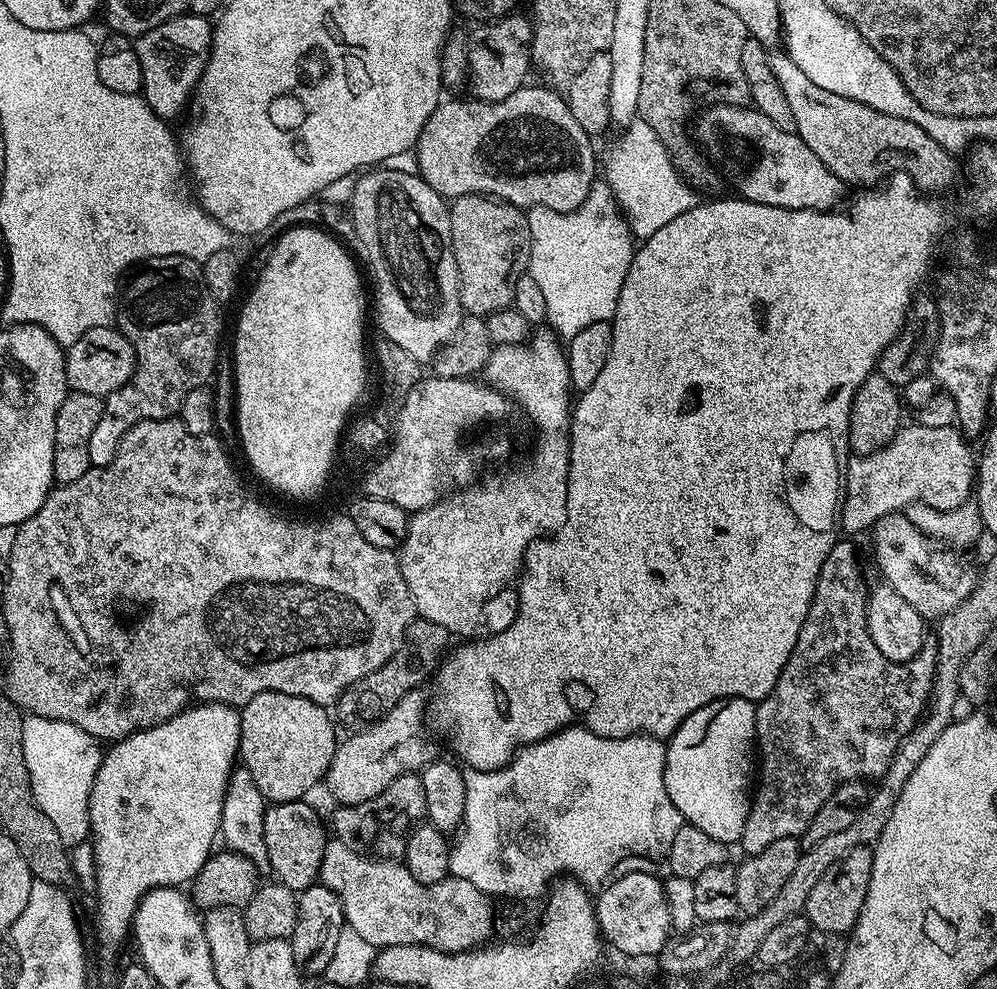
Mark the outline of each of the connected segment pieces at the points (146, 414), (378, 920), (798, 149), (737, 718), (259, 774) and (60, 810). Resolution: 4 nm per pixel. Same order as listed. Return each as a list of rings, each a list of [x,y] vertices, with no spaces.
[[[163,256],[162,258],[146,260],[135,265],[135,267],[127,273],[126,279],[123,281],[116,298],[114,324],[115,327],[120,329],[120,333],[128,339],[130,346],[134,346],[136,369],[132,372],[132,377],[130,377],[121,388],[103,397],[102,418],[98,418],[98,426],[94,429],[92,437],[90,437],[90,462],[93,468],[104,468],[112,461],[120,445],[121,438],[138,422],[142,422],[143,420],[166,420],[175,417],[180,411],[186,394],[190,394],[190,390],[205,387],[205,385],[209,383],[208,379],[211,378],[212,371],[216,368],[216,355],[220,352],[220,308],[221,305],[213,298],[210,294],[210,290],[206,286],[201,261],[193,260],[191,256]]]
[[[329,839],[328,845],[324,847],[324,857],[320,863],[319,883],[325,884],[330,890],[334,890],[334,894],[338,894],[338,898],[342,902],[342,916],[347,927],[353,928],[358,934],[358,938],[362,938],[366,942],[370,942],[373,948],[379,950],[381,948],[389,948],[390,946],[398,946],[399,944],[421,944],[422,946],[430,946],[437,948],[443,952],[466,952],[477,946],[483,945],[489,939],[488,936],[492,932],[492,923],[498,920],[497,909],[493,906],[493,897],[487,896],[482,890],[478,890],[478,886],[474,886],[471,882],[466,882],[462,878],[449,875],[447,880],[438,882],[437,884],[423,884],[414,878],[414,874],[410,874],[408,867],[399,859],[388,860],[392,858],[377,858],[376,856],[364,856],[361,852],[350,850],[350,846],[346,846],[341,840]]]
[[[714,104],[703,109],[704,112],[696,120],[696,140],[700,144],[704,144],[707,159],[713,165],[721,164],[722,167],[728,171],[728,180],[737,188],[739,195],[750,202],[758,202],[766,206],[778,206],[779,208],[793,208],[794,210],[818,210],[819,212],[826,212],[837,207],[836,204],[840,200],[840,195],[843,194],[845,185],[839,178],[834,175],[828,167],[822,162],[822,158],[818,158],[818,154],[814,154],[814,150],[810,150],[810,146],[806,146],[806,142],[802,142],[802,138],[797,136],[795,131],[787,132],[778,126],[774,126],[774,122],[770,122],[770,118],[766,118],[766,114],[757,112],[752,106],[737,106],[734,104]]]
[[[737,696],[715,700],[694,710],[667,741],[664,771],[668,793],[687,823],[732,846],[739,841],[752,809],[750,793],[757,764],[756,704]]]
[[[259,692],[242,705],[239,714],[238,760],[243,768],[250,770],[268,804],[303,800],[319,780],[321,783],[327,777],[338,735],[337,725],[325,705],[310,702],[310,698],[298,694]]]
[[[28,714],[24,716],[22,726],[22,758],[26,758],[26,770],[30,770],[30,786],[36,805],[46,818],[50,818],[64,845],[76,850],[84,839],[84,843],[89,839],[92,830],[88,803],[92,783],[100,769],[101,741],[65,720]]]

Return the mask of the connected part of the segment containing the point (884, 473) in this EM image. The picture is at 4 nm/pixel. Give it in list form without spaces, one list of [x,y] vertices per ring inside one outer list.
[[[918,422],[901,427],[882,450],[865,456],[853,455],[846,465],[842,484],[846,489],[838,513],[838,524],[848,532],[864,532],[875,528],[878,518],[891,512],[904,512],[914,504],[925,504],[939,512],[949,512],[969,503],[976,483],[977,461],[968,449],[969,441],[956,426],[922,426]]]

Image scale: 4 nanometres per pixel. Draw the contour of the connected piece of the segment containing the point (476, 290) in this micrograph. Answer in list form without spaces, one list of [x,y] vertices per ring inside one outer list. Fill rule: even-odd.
[[[458,196],[451,201],[450,234],[452,253],[460,275],[460,306],[467,315],[487,317],[503,308],[512,307],[514,286],[518,278],[525,275],[530,264],[532,239],[525,209],[503,203],[490,196]]]

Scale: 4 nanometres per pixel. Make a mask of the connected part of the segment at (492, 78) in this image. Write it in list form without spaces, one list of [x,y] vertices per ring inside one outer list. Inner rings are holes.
[[[509,14],[495,22],[485,23],[481,27],[484,29],[471,41],[467,83],[470,85],[470,89],[472,88],[471,95],[475,99],[501,100],[502,98],[510,98],[510,94],[514,94],[514,90],[525,87],[527,80],[524,79],[528,76],[528,68],[530,69],[530,45],[534,24],[527,15],[525,15],[526,17],[516,15]]]

